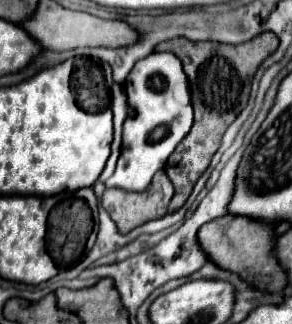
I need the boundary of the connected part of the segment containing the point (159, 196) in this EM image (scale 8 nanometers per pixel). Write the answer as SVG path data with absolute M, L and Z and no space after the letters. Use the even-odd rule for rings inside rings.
M159 170L151 186L143 192L125 192L119 188L105 190L101 206L107 210L111 220L115 220L119 232L131 232L149 220L165 216L171 198L173 184L165 170Z

